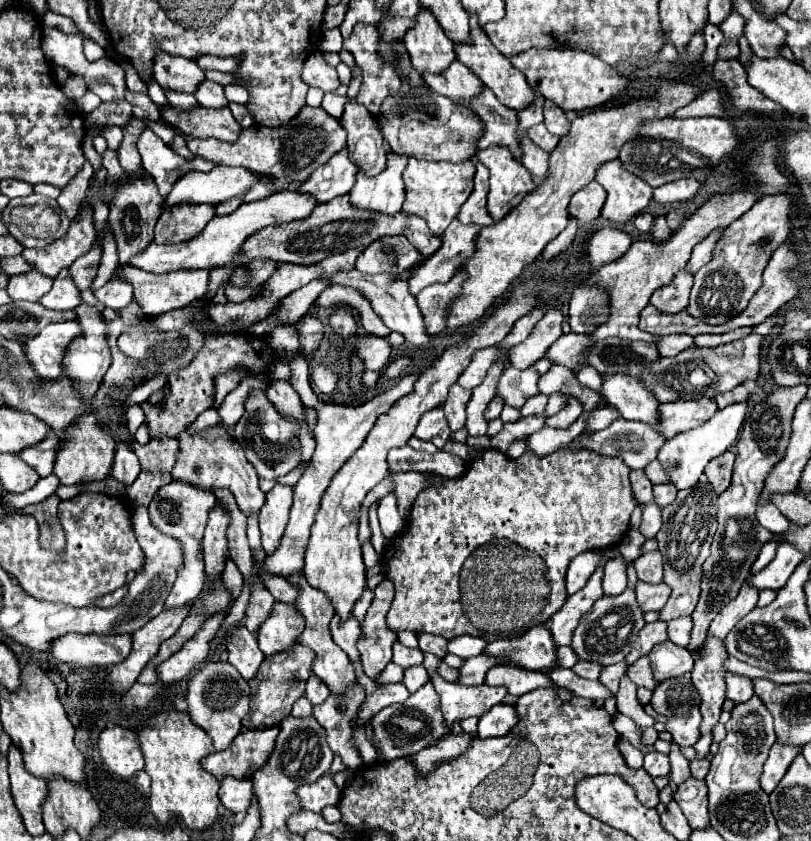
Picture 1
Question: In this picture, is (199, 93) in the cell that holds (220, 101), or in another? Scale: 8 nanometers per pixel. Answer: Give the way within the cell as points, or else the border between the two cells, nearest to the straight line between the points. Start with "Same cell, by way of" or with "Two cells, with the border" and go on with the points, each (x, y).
Same cell, by way of (209, 96)

